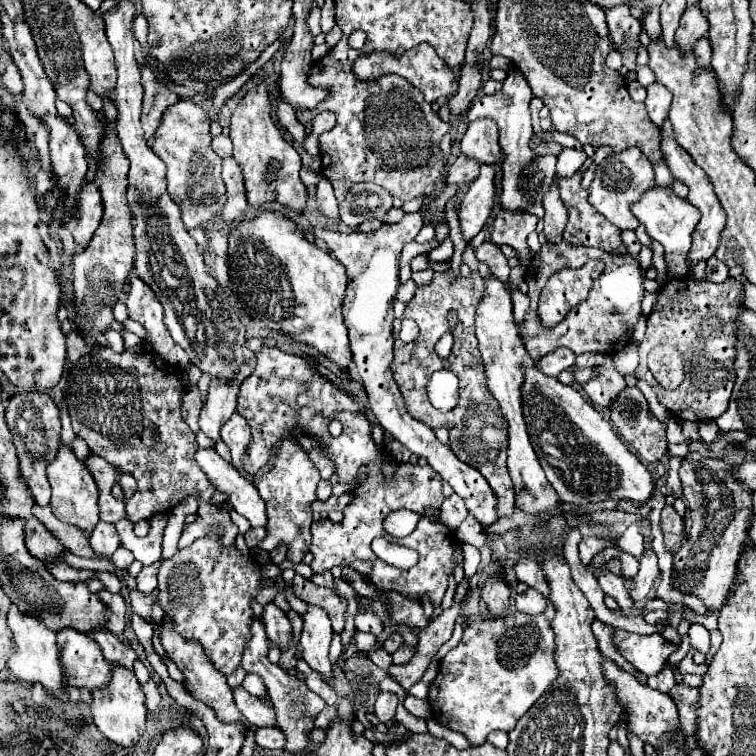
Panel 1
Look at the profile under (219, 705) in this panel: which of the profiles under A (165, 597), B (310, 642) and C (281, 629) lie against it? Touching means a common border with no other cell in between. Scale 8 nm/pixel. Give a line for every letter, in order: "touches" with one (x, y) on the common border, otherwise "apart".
A: touches (199, 644)
B: apart
C: apart

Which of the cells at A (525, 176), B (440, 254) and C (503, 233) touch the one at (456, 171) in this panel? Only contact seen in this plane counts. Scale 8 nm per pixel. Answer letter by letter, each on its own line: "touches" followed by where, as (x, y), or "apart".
A: apart
B: apart
C: apart

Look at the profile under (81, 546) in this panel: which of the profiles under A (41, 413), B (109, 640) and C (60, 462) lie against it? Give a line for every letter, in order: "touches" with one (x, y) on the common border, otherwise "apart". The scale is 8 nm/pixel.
A: touches (41, 504)
B: apart
C: touches (65, 521)

